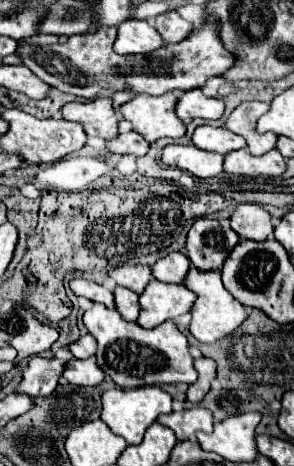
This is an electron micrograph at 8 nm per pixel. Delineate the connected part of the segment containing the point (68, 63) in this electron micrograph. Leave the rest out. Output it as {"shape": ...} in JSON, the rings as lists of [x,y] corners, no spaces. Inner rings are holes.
{"shape":[[[205,22],[197,32],[191,32],[187,40],[179,44],[167,44],[153,54],[119,56],[113,50],[113,42],[117,38],[115,28],[101,28],[95,34],[77,34],[67,42],[53,46],[19,42],[17,54],[21,56],[21,64],[31,68],[31,72],[37,74],[45,84],[83,100],[93,100],[105,90],[129,90],[135,94],[145,92],[151,96],[161,96],[171,90],[199,88],[209,78],[219,76],[233,66],[233,56],[223,48],[217,30],[219,26],[215,22]]]}

